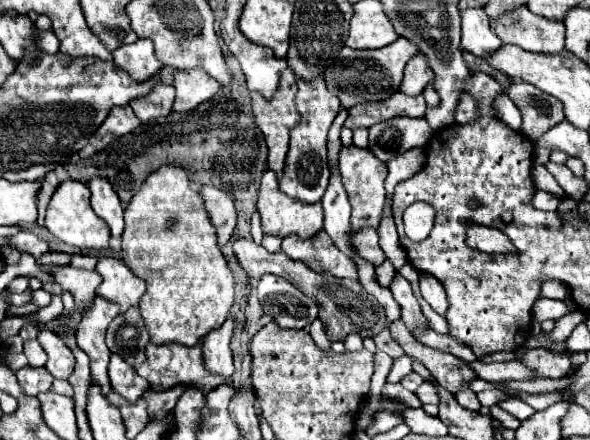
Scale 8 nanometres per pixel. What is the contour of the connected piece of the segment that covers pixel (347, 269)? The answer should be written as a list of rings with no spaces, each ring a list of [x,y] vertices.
[[[319,232],[311,240],[299,240],[297,236],[283,238],[281,250],[293,258],[307,264],[313,272],[327,272],[335,278],[351,278],[359,280],[359,270],[355,268],[353,260],[347,258],[327,236],[327,232]]]

